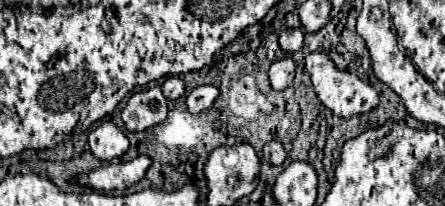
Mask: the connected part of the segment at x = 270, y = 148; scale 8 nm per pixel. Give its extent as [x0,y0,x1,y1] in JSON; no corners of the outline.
[262,140,286,166]

